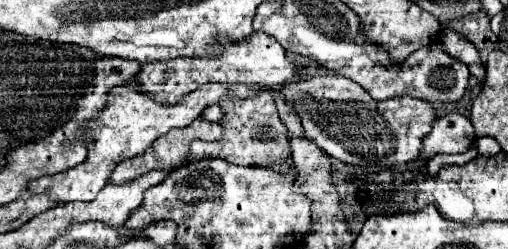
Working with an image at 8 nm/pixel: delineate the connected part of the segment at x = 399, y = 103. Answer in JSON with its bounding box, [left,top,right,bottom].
[268,75,438,167]

